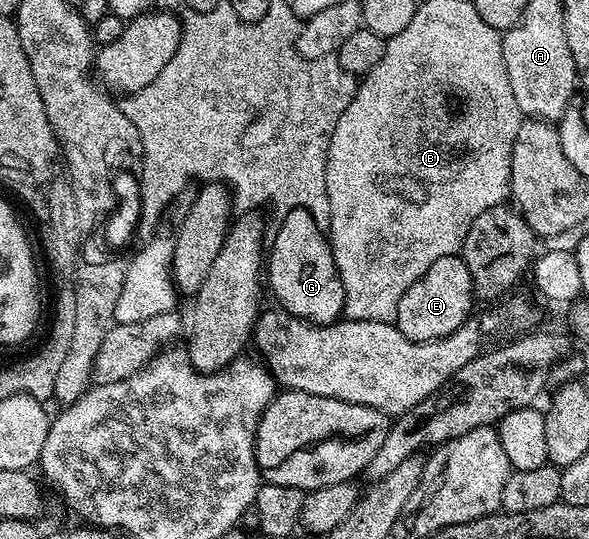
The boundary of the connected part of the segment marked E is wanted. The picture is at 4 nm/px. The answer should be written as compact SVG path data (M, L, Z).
M447 255L430 269L402 297L396 306L394 316L395 330L399 331L411 343L430 343L435 339L445 339L453 335L464 323L469 322L468 310L474 304L472 278L463 259L456 255Z

